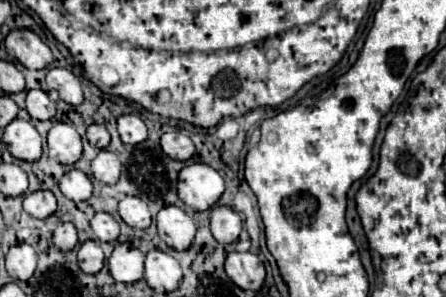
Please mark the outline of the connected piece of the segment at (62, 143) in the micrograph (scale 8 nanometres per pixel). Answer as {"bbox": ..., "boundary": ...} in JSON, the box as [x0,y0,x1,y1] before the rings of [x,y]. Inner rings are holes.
{"bbox":[47,122,81,164],"boundary":[[[55,122],[47,136],[49,156],[61,164],[75,164],[81,158],[81,136],[73,124]]]}

